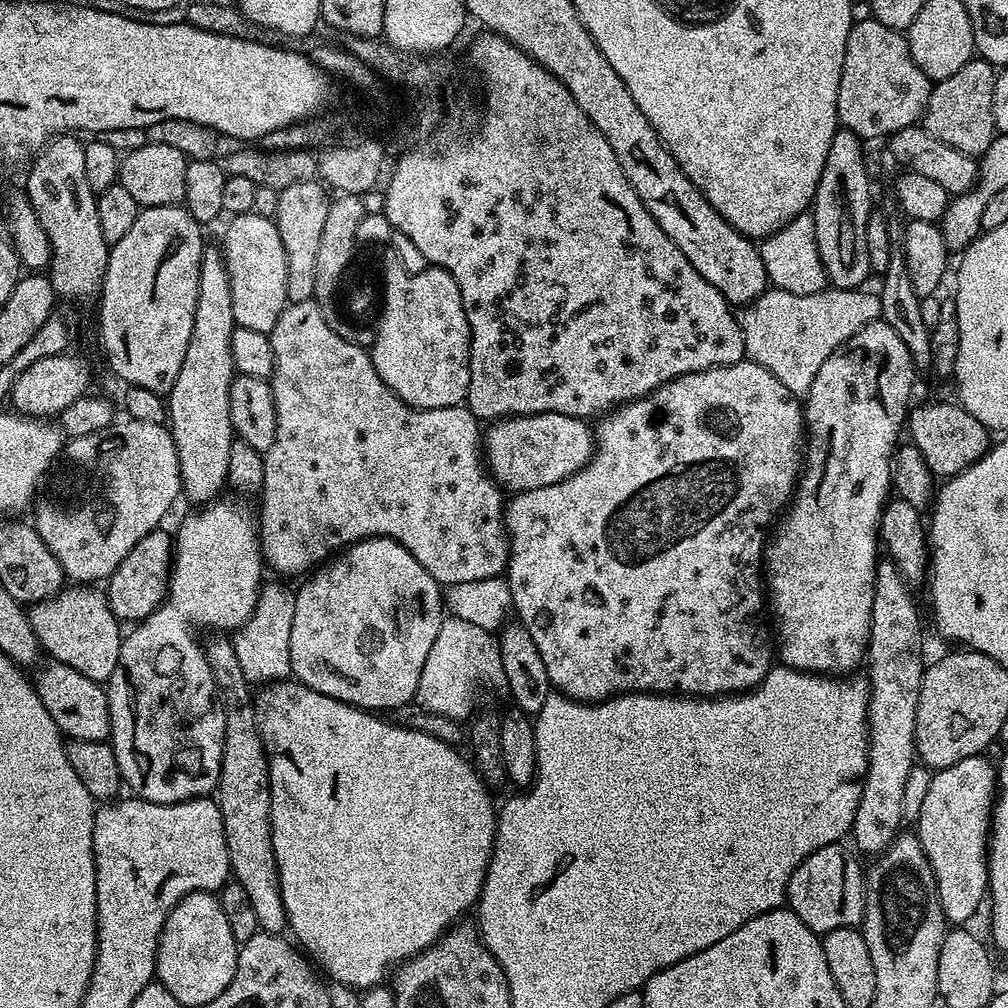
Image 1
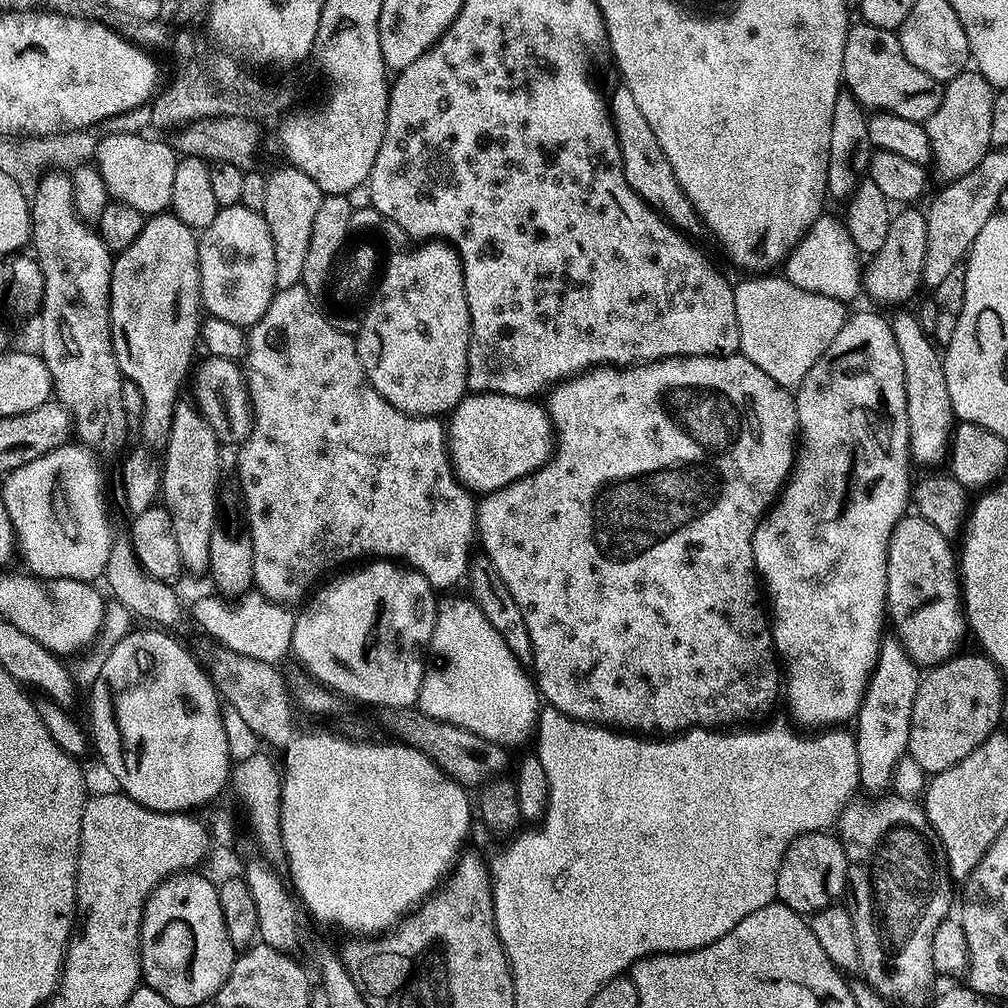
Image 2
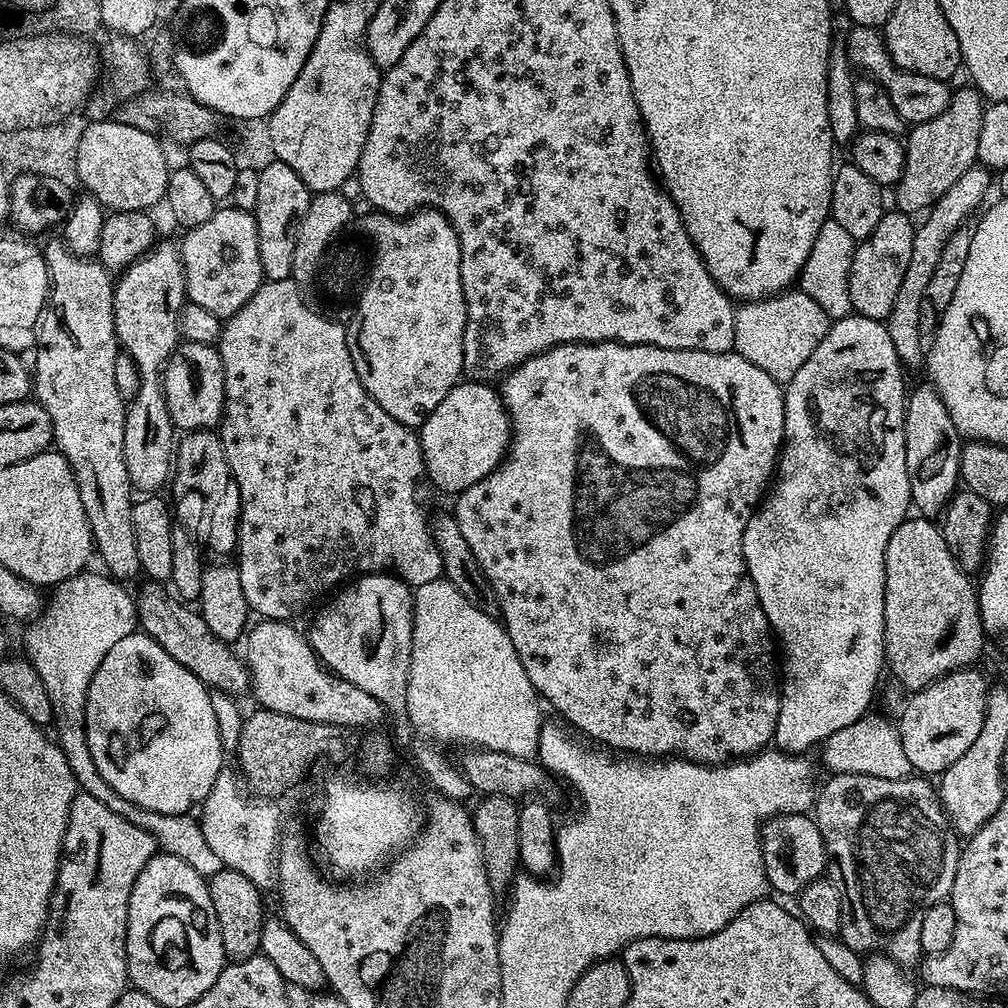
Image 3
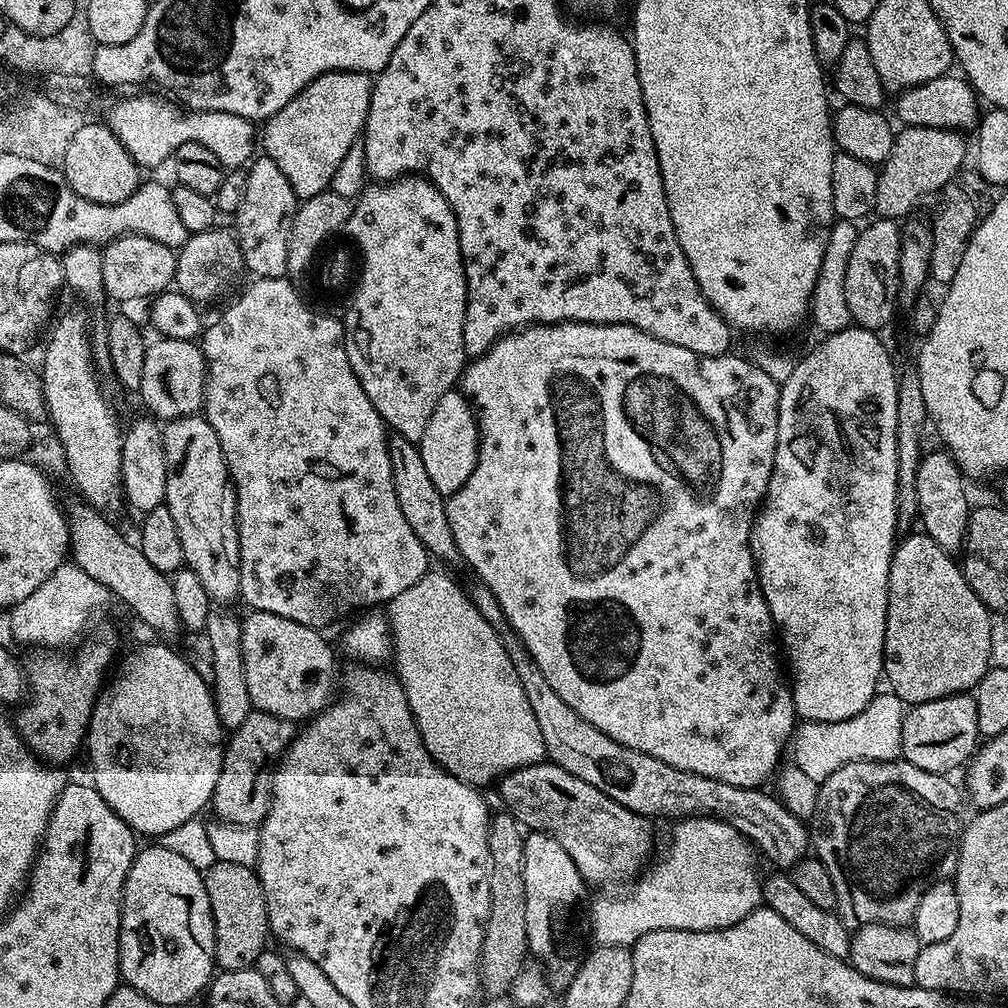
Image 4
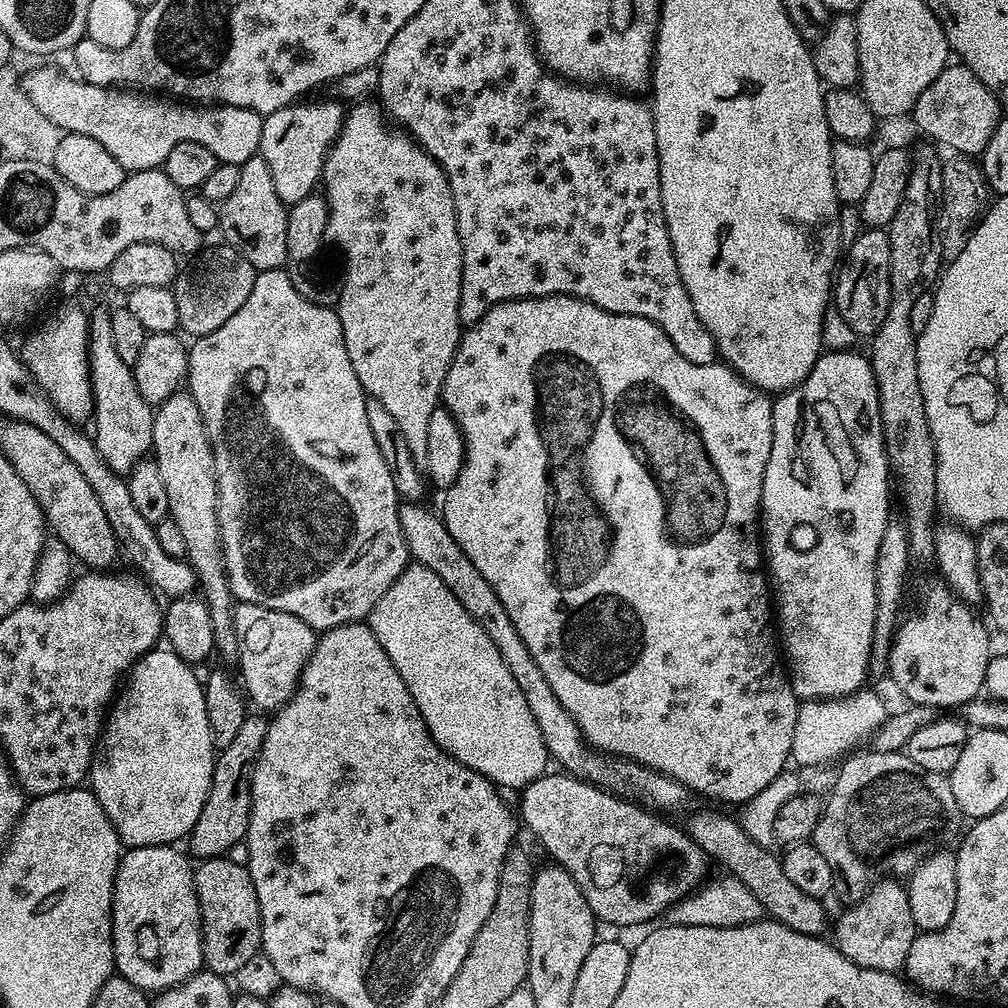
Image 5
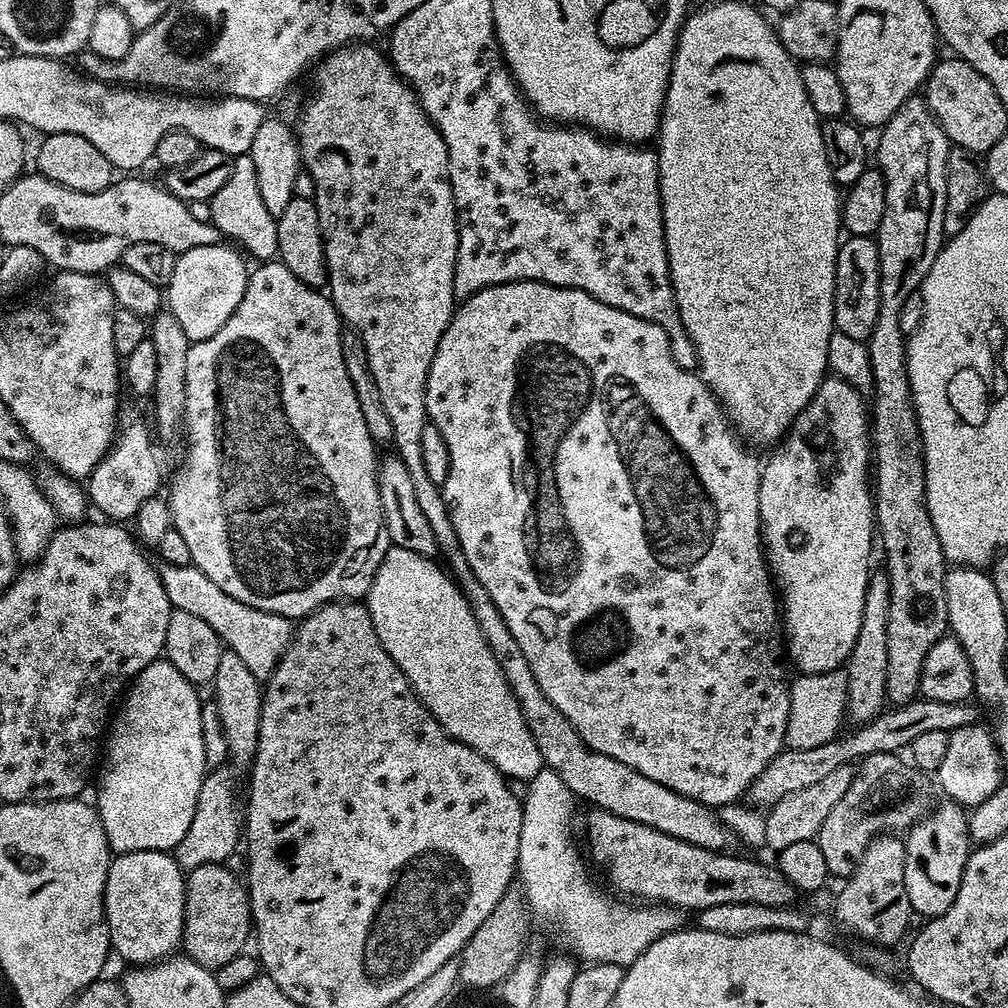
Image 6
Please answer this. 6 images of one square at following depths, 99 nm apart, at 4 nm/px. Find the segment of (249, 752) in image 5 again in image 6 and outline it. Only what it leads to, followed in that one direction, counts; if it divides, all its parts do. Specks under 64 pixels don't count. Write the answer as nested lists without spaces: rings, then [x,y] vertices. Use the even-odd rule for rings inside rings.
[[[221,766],[211,769],[204,777],[198,790],[198,802],[194,806],[194,818],[190,818],[190,827],[174,850],[178,866],[185,873],[194,871],[198,866],[223,864],[241,847],[242,812],[236,809],[236,780],[232,775],[231,767]]]

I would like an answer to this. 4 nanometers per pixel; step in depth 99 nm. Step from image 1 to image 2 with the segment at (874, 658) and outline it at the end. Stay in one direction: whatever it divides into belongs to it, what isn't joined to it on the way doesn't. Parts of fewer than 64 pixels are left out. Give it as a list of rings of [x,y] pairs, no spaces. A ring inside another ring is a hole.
[[[895,638],[881,639],[876,668],[871,673],[868,689],[861,698],[856,728],[854,727],[861,789],[869,788],[870,791],[879,793],[884,790],[879,788],[884,788],[887,784],[889,787],[893,783],[896,764],[908,750],[914,694],[921,679],[921,669],[906,654],[900,641]]]

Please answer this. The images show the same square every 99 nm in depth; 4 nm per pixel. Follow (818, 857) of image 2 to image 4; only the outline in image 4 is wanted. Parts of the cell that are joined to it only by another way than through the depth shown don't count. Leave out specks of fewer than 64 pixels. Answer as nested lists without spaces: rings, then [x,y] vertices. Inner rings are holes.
[[[473,584],[473,588],[467,589],[468,597],[474,602],[478,614],[482,614],[482,618],[494,626],[506,646],[506,654],[510,654],[510,662],[514,662],[518,682],[522,682],[522,694],[526,694],[526,699],[530,701],[538,730],[542,730],[544,754],[551,763],[562,766],[562,770],[574,774],[574,778],[582,778],[582,782],[594,786],[594,790],[602,790],[602,794],[639,816],[710,816],[725,820],[755,845],[763,859],[765,856],[770,863],[777,864],[780,867],[777,869],[790,870],[809,855],[809,825],[801,817],[790,814],[790,810],[786,810],[784,803],[771,791],[730,786],[714,778],[702,778],[702,774],[690,774],[686,770],[666,766],[662,758],[654,758],[650,754],[642,754],[642,750],[630,750],[630,746],[614,742],[614,738],[602,734],[598,726],[590,726],[582,714],[570,710],[570,706],[558,698],[554,686],[546,682],[546,674],[538,670],[538,662],[534,662],[516,631],[508,625],[502,606],[498,606],[498,598],[494,598],[485,584]]]

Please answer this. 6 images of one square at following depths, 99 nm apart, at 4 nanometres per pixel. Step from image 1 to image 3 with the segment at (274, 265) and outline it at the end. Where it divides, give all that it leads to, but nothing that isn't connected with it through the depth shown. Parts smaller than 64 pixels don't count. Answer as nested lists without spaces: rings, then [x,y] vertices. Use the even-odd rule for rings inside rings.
[[[220,206],[202,226],[187,229],[183,235],[184,241],[179,241],[178,247],[187,299],[221,318],[242,310],[266,280],[258,254],[255,215],[231,206]]]

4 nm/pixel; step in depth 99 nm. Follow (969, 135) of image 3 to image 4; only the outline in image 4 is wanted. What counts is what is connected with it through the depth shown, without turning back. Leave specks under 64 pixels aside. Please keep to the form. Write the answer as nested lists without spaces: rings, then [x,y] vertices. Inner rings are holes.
[[[926,126],[901,127],[895,133],[890,154],[878,168],[878,190],[876,191],[875,215],[899,221],[907,217],[908,212],[919,200],[924,200],[928,195],[939,193],[947,184],[957,179],[956,171],[964,164],[964,155],[969,155],[970,144],[963,140],[959,131],[950,128],[927,128]]]

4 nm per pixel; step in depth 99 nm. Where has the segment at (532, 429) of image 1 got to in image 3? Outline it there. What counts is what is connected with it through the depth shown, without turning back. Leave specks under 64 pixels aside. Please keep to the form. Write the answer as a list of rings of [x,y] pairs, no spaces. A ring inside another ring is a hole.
[[[461,382],[456,384],[434,406],[420,429],[420,449],[424,455],[424,471],[436,488],[459,494],[482,482],[499,468],[512,438],[512,421],[500,393],[488,382]]]

